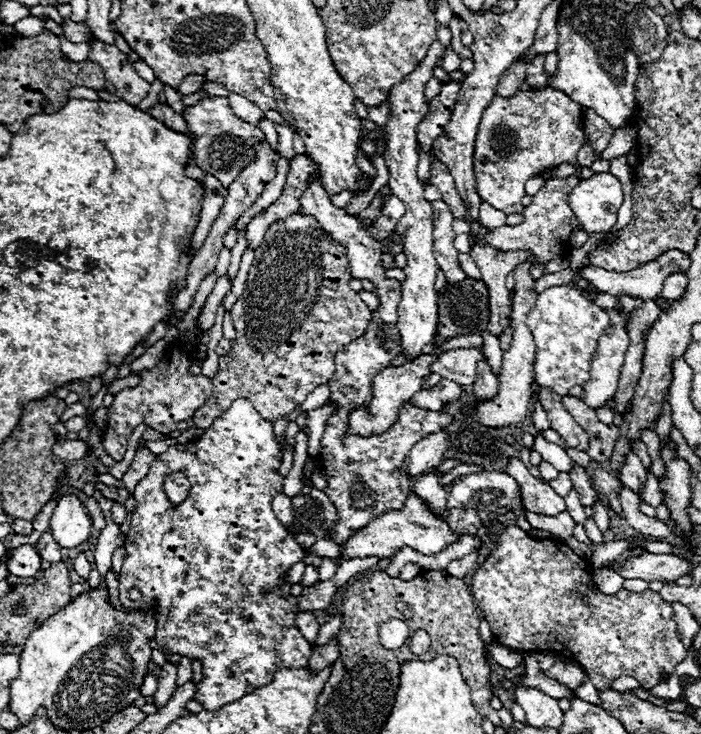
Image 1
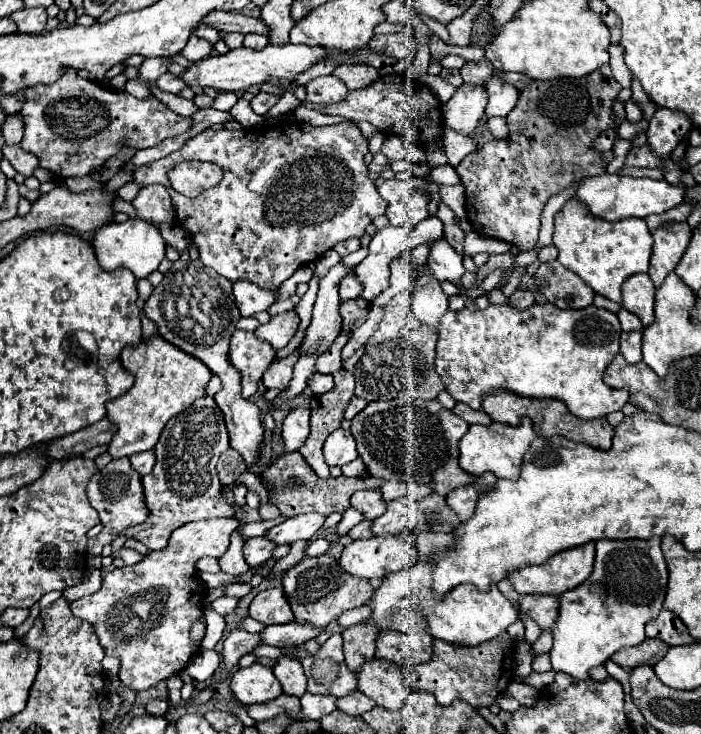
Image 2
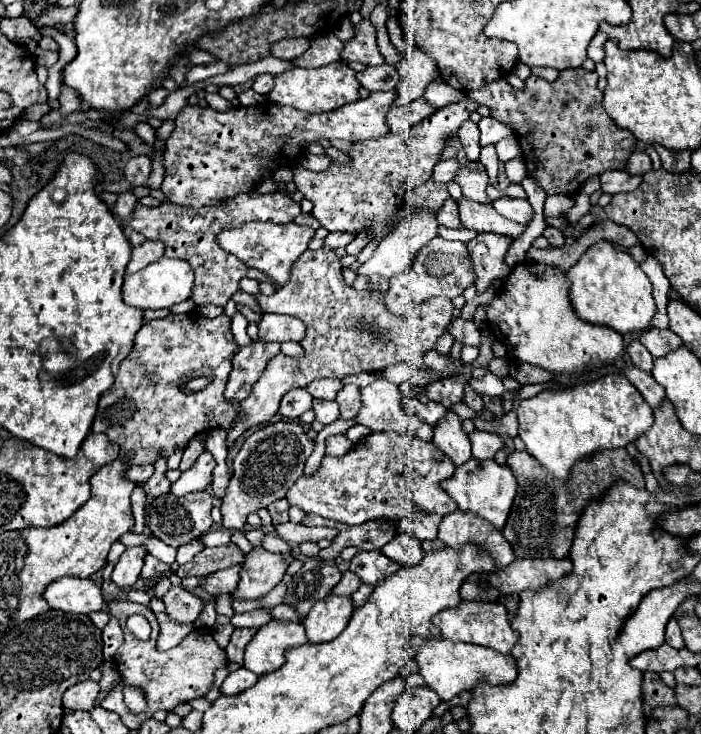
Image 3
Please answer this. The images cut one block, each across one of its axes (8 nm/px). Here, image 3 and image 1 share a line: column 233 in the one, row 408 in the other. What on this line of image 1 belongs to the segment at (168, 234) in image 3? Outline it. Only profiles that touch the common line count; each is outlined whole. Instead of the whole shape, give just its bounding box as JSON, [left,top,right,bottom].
[192,214,372,428]

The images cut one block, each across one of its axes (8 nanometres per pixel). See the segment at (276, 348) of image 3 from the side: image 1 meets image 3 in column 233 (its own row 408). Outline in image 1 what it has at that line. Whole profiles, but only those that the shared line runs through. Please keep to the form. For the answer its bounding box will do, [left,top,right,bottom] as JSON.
[350,354,438,436]

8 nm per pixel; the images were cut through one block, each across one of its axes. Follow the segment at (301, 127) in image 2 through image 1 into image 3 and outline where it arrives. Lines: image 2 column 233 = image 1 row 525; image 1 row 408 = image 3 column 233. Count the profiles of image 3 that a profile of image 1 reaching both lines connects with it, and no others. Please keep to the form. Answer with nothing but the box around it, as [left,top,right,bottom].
[216,222,314,288]

